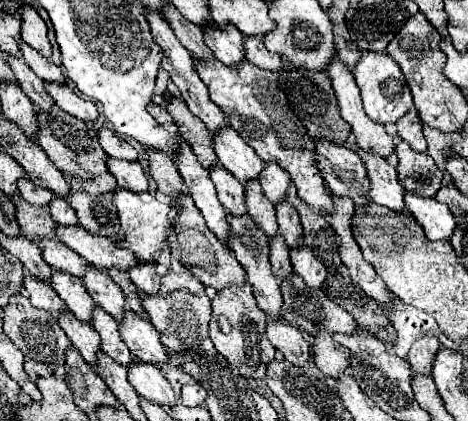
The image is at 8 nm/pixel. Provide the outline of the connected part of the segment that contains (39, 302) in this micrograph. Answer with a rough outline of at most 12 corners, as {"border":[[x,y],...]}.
{"border":[[26,277],[30,303],[54,317],[66,313],[64,301],[48,283]]}

